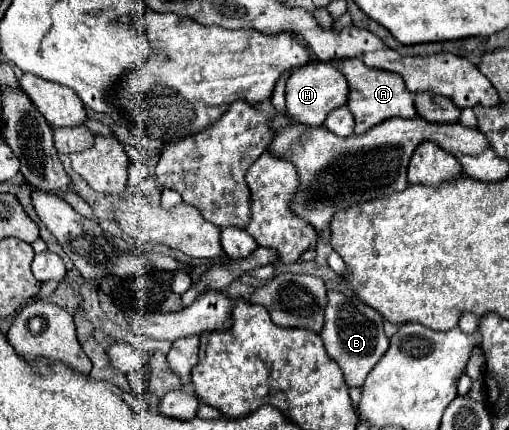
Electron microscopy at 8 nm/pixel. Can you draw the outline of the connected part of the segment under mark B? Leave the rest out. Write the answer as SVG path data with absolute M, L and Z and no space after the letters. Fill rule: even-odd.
M328 291L326 323L320 337L324 341L330 359L334 359L340 365L348 387L362 387L366 375L372 371L372 367L380 361L380 357L388 349L388 337L384 335L382 329L382 315L372 307L364 305L362 301L346 297L344 293L338 291Z

